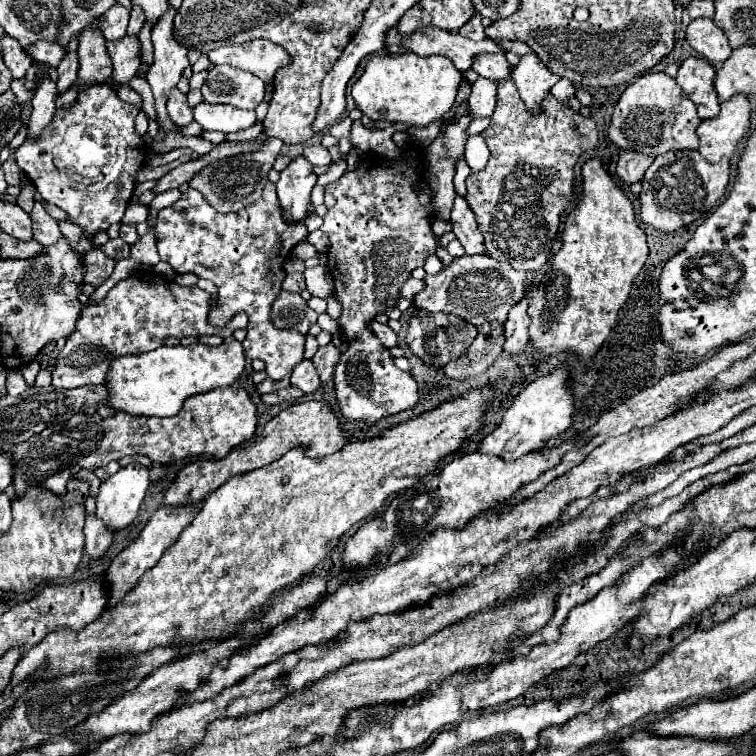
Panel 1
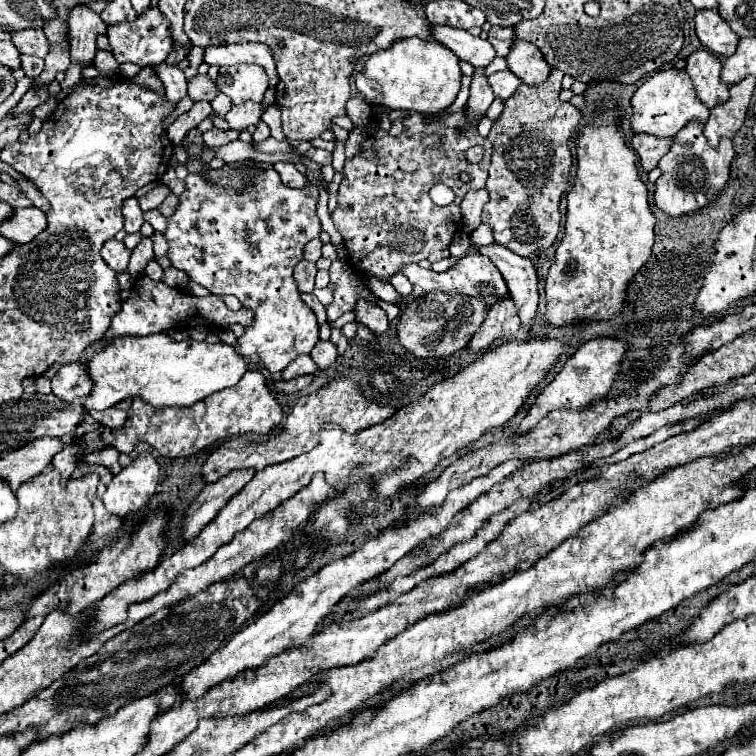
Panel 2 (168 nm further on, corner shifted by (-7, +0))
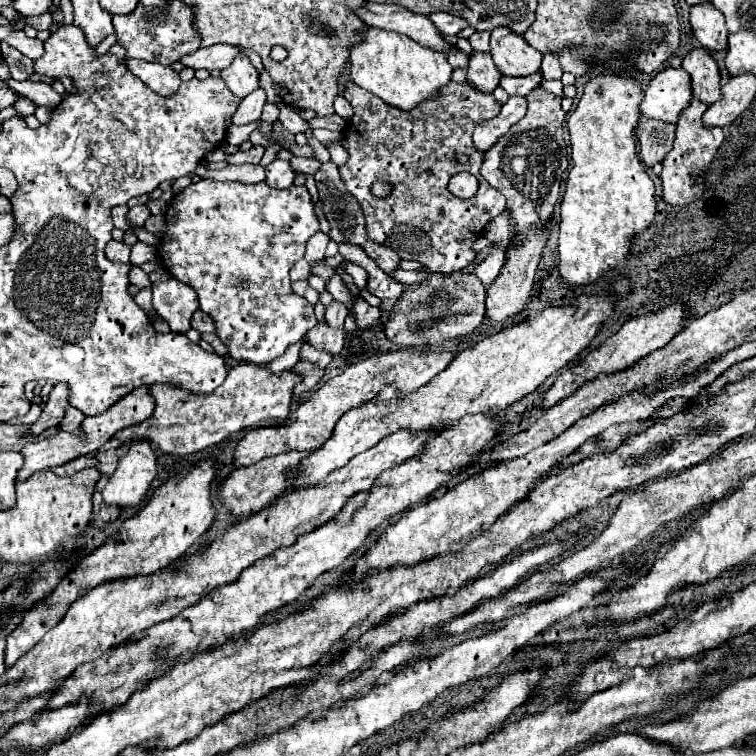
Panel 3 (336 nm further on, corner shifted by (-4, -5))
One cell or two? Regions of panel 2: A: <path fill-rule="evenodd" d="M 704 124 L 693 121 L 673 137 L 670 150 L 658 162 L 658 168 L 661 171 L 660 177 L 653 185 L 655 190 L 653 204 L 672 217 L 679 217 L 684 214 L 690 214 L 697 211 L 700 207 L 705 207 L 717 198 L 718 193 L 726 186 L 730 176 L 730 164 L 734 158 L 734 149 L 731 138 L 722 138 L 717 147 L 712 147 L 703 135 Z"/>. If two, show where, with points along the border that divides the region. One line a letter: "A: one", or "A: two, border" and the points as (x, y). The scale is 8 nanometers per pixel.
A: one

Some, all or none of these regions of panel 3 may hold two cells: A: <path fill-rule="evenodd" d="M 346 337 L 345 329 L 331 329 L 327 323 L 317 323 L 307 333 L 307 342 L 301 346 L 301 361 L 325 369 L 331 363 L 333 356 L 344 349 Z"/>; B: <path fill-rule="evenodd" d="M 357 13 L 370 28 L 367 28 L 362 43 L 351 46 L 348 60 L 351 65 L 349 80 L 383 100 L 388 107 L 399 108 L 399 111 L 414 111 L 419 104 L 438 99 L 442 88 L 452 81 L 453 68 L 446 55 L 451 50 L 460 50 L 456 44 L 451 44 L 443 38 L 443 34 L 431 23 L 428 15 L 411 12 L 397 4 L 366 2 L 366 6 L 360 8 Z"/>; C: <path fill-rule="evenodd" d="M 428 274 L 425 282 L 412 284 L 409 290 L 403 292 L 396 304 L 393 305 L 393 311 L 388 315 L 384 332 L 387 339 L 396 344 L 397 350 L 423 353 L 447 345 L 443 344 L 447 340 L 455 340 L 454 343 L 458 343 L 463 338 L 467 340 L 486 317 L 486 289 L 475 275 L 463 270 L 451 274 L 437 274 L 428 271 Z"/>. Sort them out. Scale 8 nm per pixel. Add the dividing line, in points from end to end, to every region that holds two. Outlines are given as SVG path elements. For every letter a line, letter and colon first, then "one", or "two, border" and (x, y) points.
A: two, border (306, 342), (312, 347), (323, 349), (333, 355)
B: two, border (370, 27), (374, 26), (404, 33), (427, 48), (431, 47), (445, 55)
C: one

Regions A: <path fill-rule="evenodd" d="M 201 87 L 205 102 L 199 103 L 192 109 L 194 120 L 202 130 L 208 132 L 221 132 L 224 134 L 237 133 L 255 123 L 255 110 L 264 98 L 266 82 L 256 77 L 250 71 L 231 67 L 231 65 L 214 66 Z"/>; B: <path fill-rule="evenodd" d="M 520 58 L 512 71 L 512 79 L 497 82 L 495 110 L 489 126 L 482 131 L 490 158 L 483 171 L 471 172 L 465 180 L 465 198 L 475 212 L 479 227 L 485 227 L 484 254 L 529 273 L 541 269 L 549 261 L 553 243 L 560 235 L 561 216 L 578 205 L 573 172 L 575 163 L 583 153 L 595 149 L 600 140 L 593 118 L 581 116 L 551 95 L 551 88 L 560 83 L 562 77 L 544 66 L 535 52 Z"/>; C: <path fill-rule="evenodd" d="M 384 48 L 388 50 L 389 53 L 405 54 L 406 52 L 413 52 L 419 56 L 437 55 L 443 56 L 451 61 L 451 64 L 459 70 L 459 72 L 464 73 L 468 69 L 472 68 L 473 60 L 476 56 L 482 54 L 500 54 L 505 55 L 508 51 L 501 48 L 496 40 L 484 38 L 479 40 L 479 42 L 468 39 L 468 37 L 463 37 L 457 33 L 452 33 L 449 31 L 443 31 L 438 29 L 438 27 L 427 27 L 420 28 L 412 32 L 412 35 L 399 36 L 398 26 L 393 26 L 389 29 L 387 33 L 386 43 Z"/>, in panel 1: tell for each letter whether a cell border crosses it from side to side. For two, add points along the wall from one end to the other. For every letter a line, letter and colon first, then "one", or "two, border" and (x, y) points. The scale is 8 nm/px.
A: two, border (205, 102), (225, 103), (231, 104), (236, 108), (253, 110)
B: two, border (512, 79), (522, 102), (533, 113), (541, 110), (542, 101), (550, 94)
C: one

